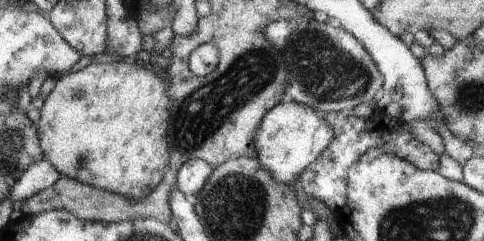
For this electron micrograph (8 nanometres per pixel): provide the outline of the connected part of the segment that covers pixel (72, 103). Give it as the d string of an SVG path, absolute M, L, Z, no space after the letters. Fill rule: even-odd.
M122 61L91 64L79 72L56 78L56 82L45 98L37 124L44 159L53 164L61 177L79 180L132 200L145 198L164 178L170 162L167 120L171 98L167 96L166 80L147 70L142 63L131 65Z

